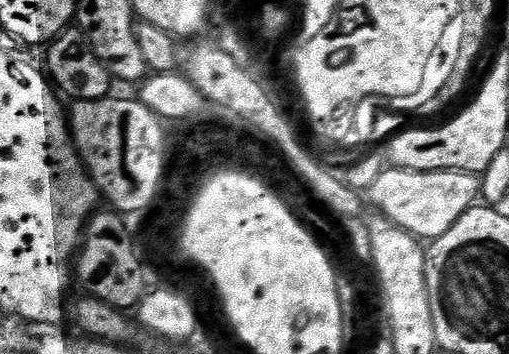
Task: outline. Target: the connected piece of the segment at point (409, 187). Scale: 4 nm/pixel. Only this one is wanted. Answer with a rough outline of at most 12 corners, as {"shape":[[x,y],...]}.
{"shape":[[386,168],[379,213],[440,238],[481,197],[466,170]]}

